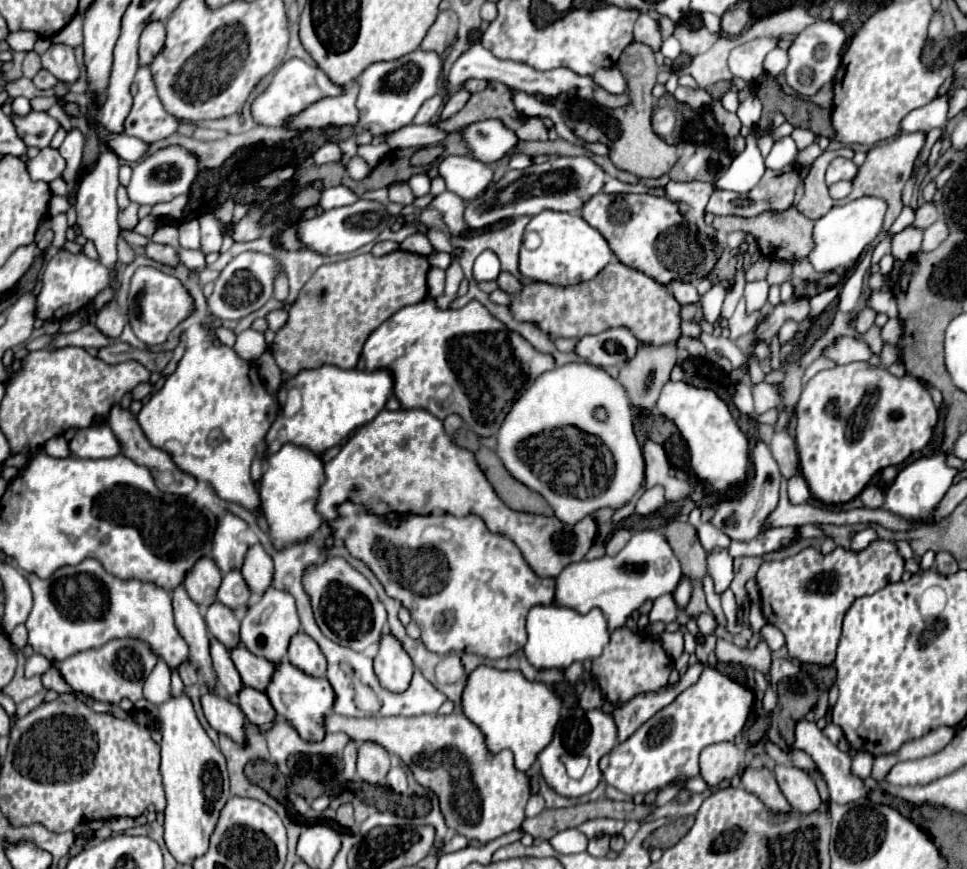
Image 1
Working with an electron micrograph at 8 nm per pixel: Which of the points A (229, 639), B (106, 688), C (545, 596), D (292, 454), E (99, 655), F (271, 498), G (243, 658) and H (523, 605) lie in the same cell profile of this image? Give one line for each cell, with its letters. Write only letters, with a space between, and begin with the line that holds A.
A
B E
C H
D F
G

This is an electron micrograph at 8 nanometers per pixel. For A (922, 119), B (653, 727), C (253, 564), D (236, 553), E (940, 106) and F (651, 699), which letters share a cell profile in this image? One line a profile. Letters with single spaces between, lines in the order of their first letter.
A E
B
C
D
F

